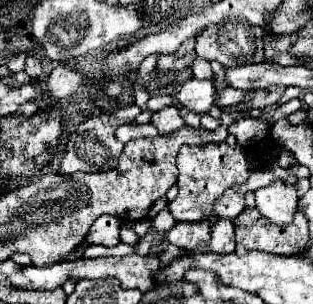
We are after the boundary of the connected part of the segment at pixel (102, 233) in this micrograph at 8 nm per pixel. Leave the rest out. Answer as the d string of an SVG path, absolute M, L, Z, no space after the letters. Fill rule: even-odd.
M100 216L88 236L86 236L86 242L88 244L102 244L102 246L116 246L120 242L120 220L116 220L116 216Z

